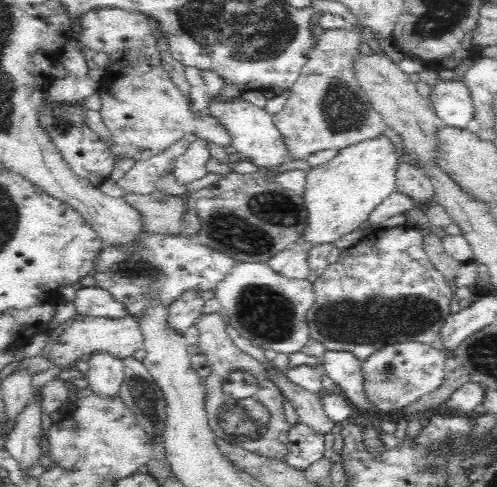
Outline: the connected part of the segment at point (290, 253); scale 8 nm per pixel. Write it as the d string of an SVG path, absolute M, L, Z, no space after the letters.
M300 242L291 243L287 249L274 254L265 264L278 276L292 280L307 280L309 272L306 266L306 254L311 248Z

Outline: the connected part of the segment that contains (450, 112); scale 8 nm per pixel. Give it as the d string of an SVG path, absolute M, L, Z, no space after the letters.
M436 78L428 90L428 104L439 118L439 123L452 128L464 129L475 116L471 94L462 80Z

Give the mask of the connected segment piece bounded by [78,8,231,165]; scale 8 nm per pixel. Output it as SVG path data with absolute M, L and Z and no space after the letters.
M100 8L92 10L82 20L82 32L78 37L79 44L95 50L96 53L104 52L108 56L108 67L100 81L100 108L97 113L103 120L105 134L97 135L97 141L103 146L113 164L124 163L126 160L136 162L148 160L174 146L189 135L209 140L218 147L225 148L231 144L230 136L225 128L216 122L210 115L196 116L189 103L180 93L176 82L172 80L170 72L166 70L160 50L156 46L156 38L150 32L150 26L142 12L123 8Z

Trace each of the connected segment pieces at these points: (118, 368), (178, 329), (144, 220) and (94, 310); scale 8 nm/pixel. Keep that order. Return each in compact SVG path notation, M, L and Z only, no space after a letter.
M92 354L88 364L87 389L98 398L112 400L119 396L125 378L123 361L108 354Z
M198 290L184 292L170 308L164 318L166 328L174 335L185 338L188 330L196 325L202 316L201 310L205 300L198 295Z
M158 191L148 195L122 194L122 199L132 211L138 213L140 217L140 229L159 233L176 233L180 228L180 218L187 212L183 196L173 197L163 195Z
M83 286L74 292L73 304L78 314L94 317L124 317L123 308L110 298L105 290L94 286Z

